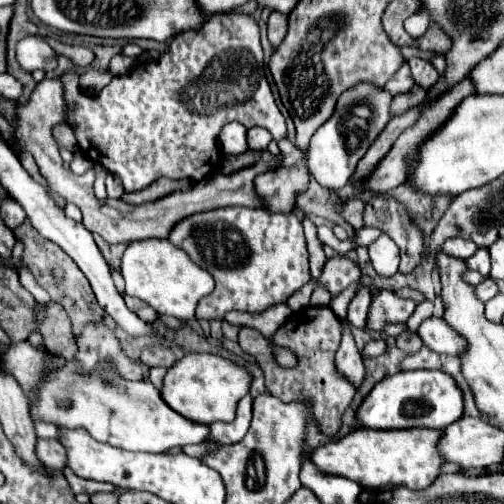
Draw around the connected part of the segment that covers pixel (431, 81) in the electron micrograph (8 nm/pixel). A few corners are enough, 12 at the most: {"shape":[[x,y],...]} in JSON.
{"shape":[[407,60],[415,82],[429,90],[439,74],[431,62]]}

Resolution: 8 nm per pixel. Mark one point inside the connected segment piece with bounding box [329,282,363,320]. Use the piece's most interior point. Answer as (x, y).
(340, 302)

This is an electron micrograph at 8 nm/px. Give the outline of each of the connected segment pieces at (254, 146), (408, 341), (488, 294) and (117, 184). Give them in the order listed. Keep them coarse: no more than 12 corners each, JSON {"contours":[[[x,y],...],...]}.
{"contours":[[[265,128],[247,130],[249,150],[267,150],[271,134]],[[409,330],[397,337],[396,346],[405,354],[423,345],[416,332]],[[487,278],[477,286],[477,296],[483,302],[499,292],[495,280]],[[107,174],[105,184],[108,197],[119,199],[124,193],[121,180]]]}

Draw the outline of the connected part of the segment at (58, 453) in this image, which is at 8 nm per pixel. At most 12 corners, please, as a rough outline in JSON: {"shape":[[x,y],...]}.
{"shape":[[39,438],[37,460],[47,468],[65,468],[65,452],[57,440]]}

